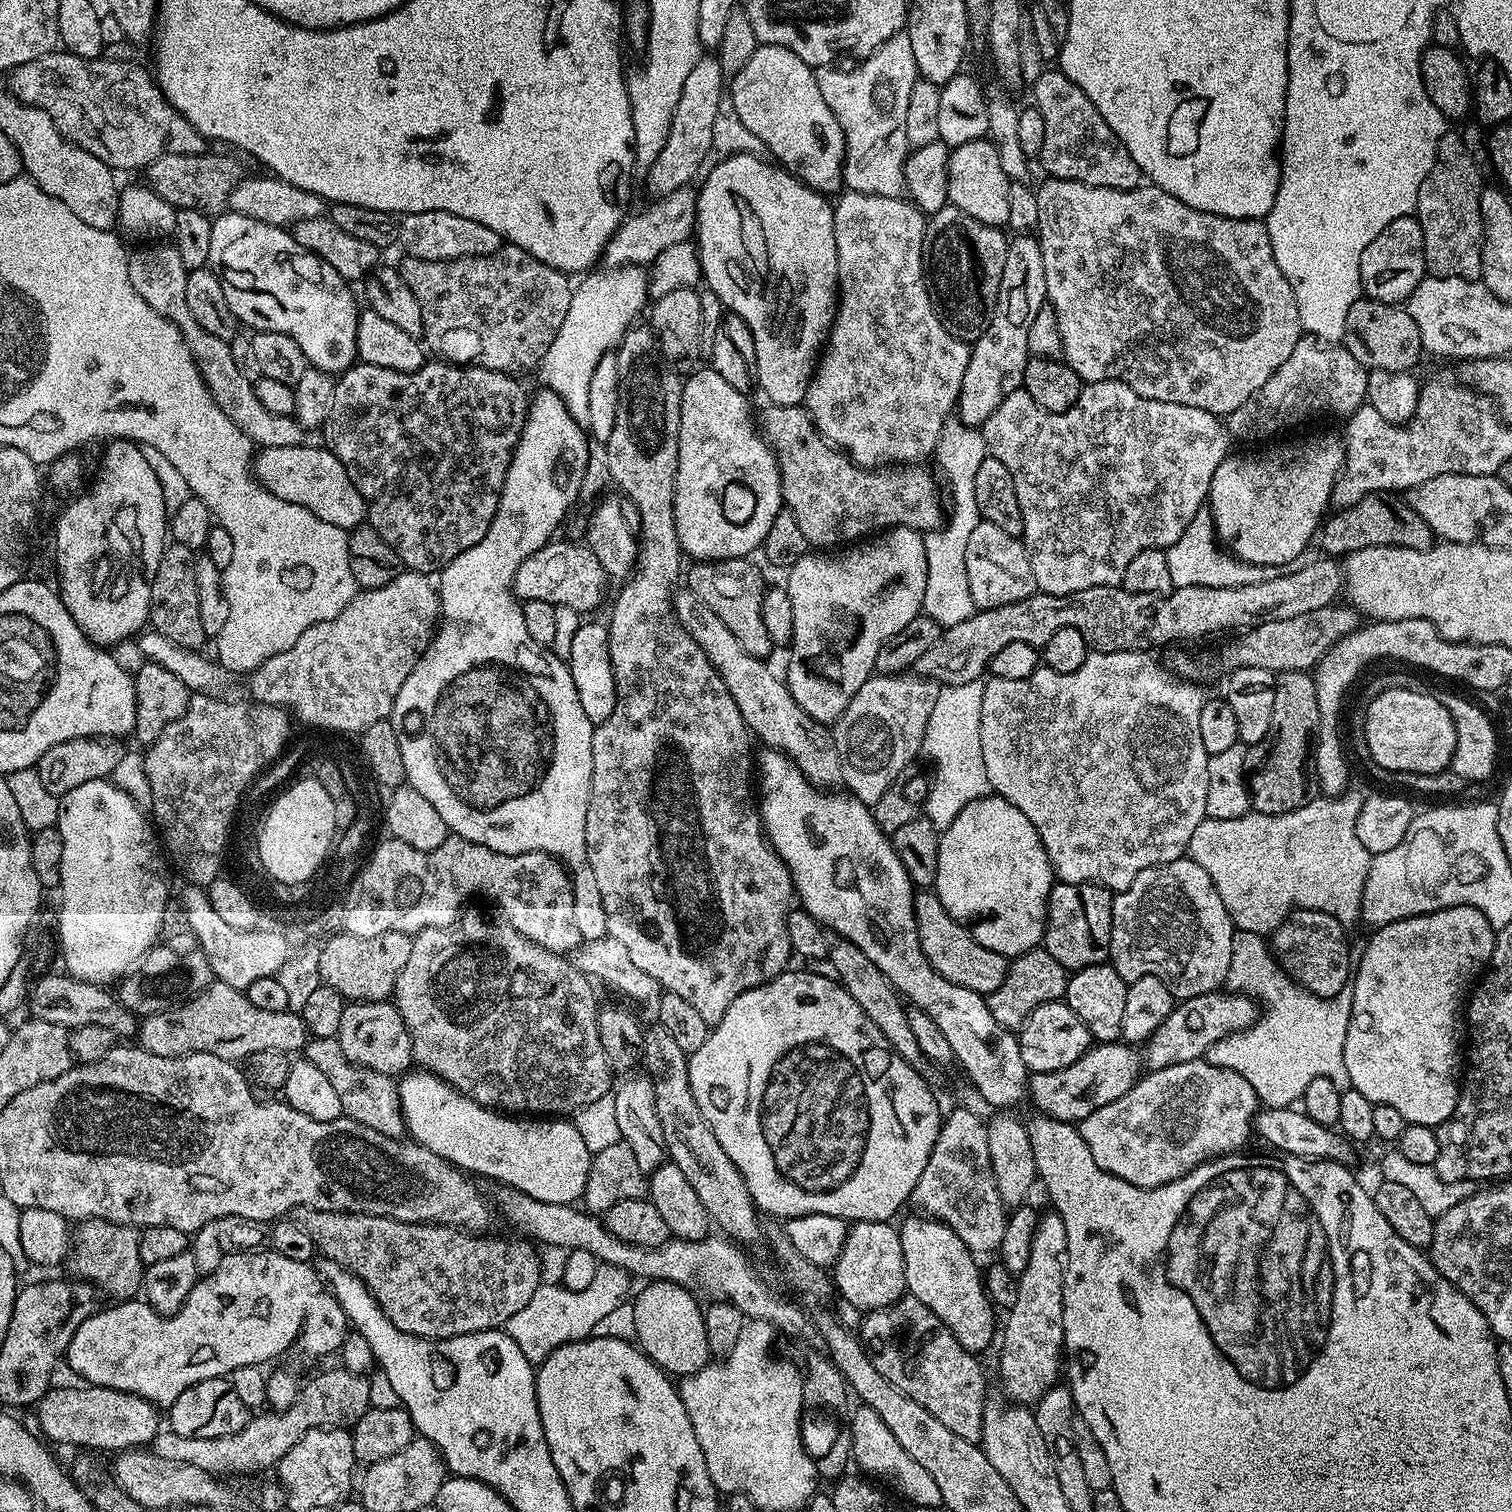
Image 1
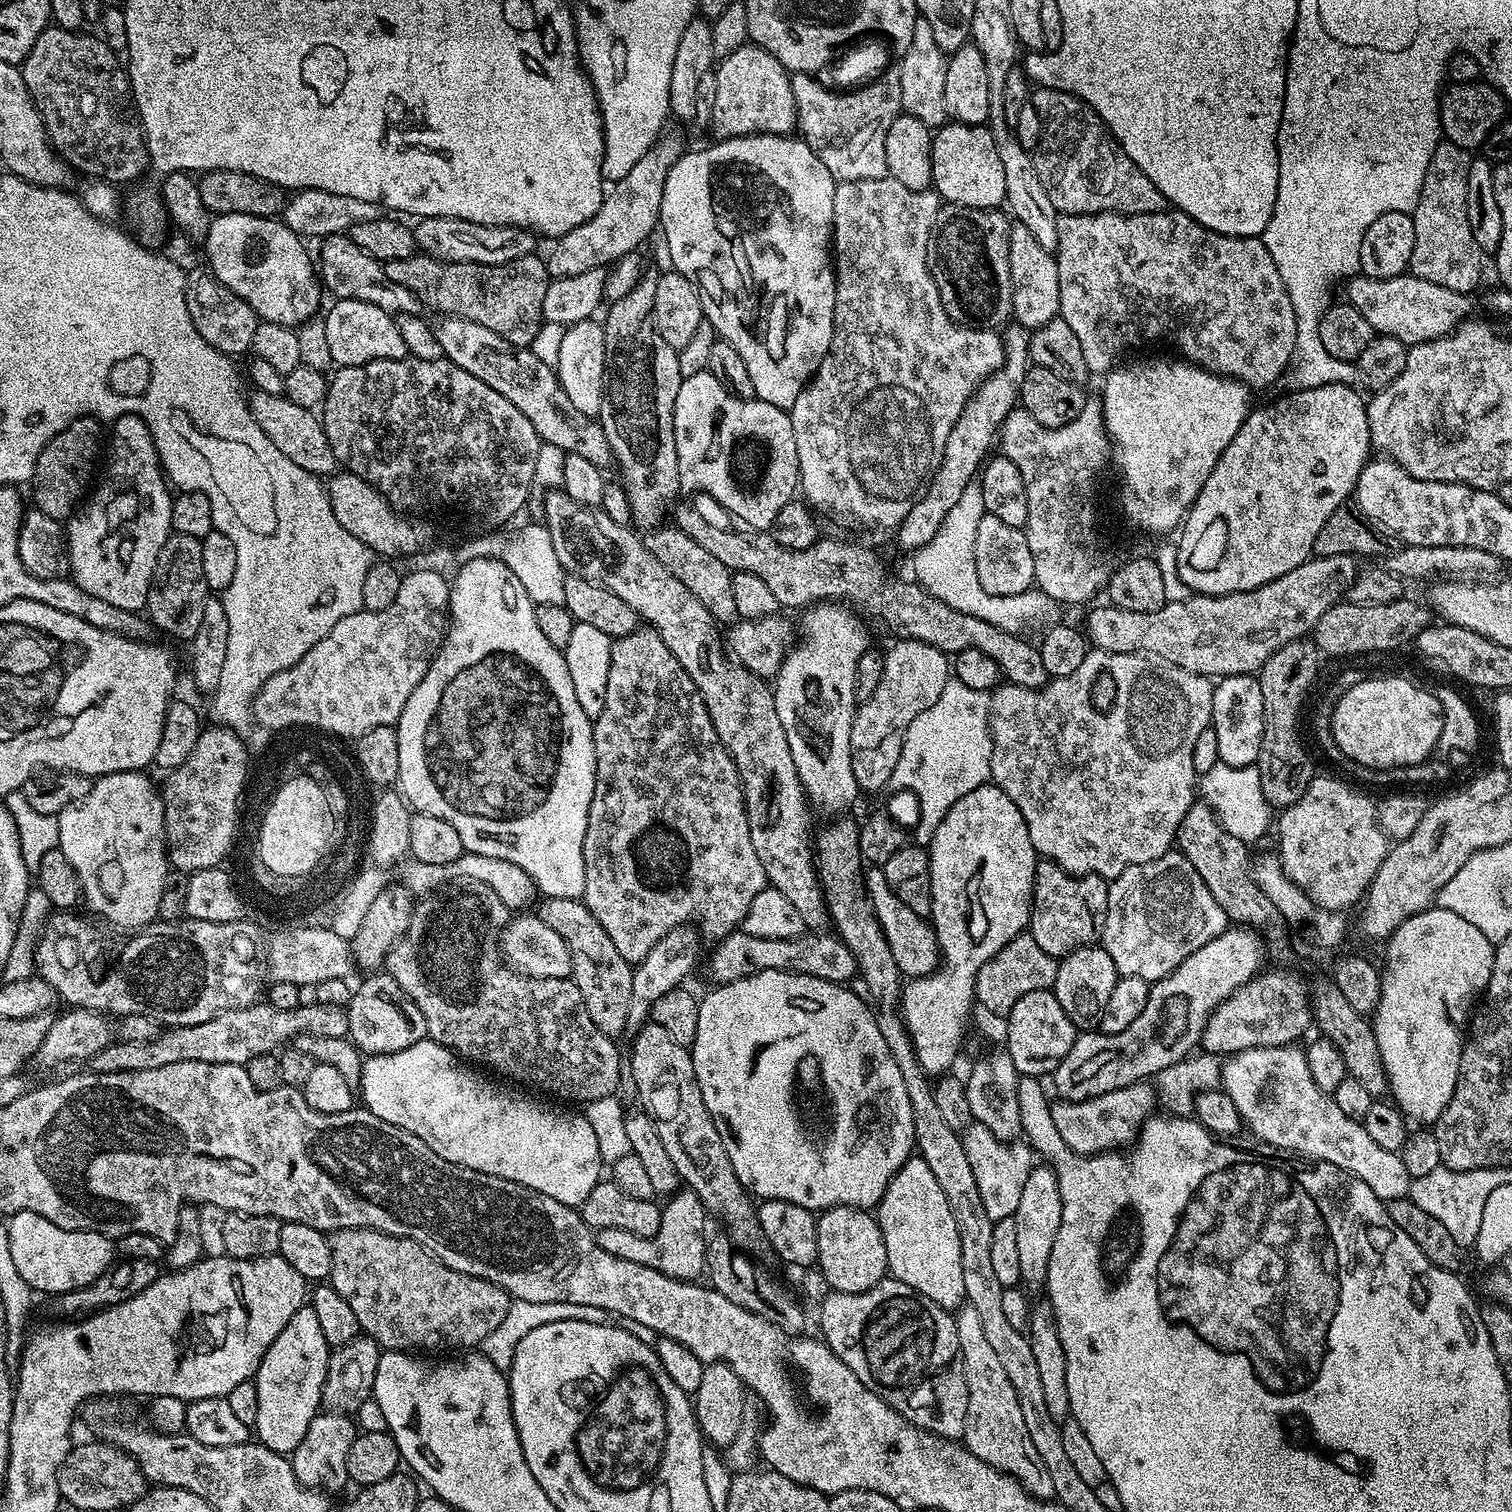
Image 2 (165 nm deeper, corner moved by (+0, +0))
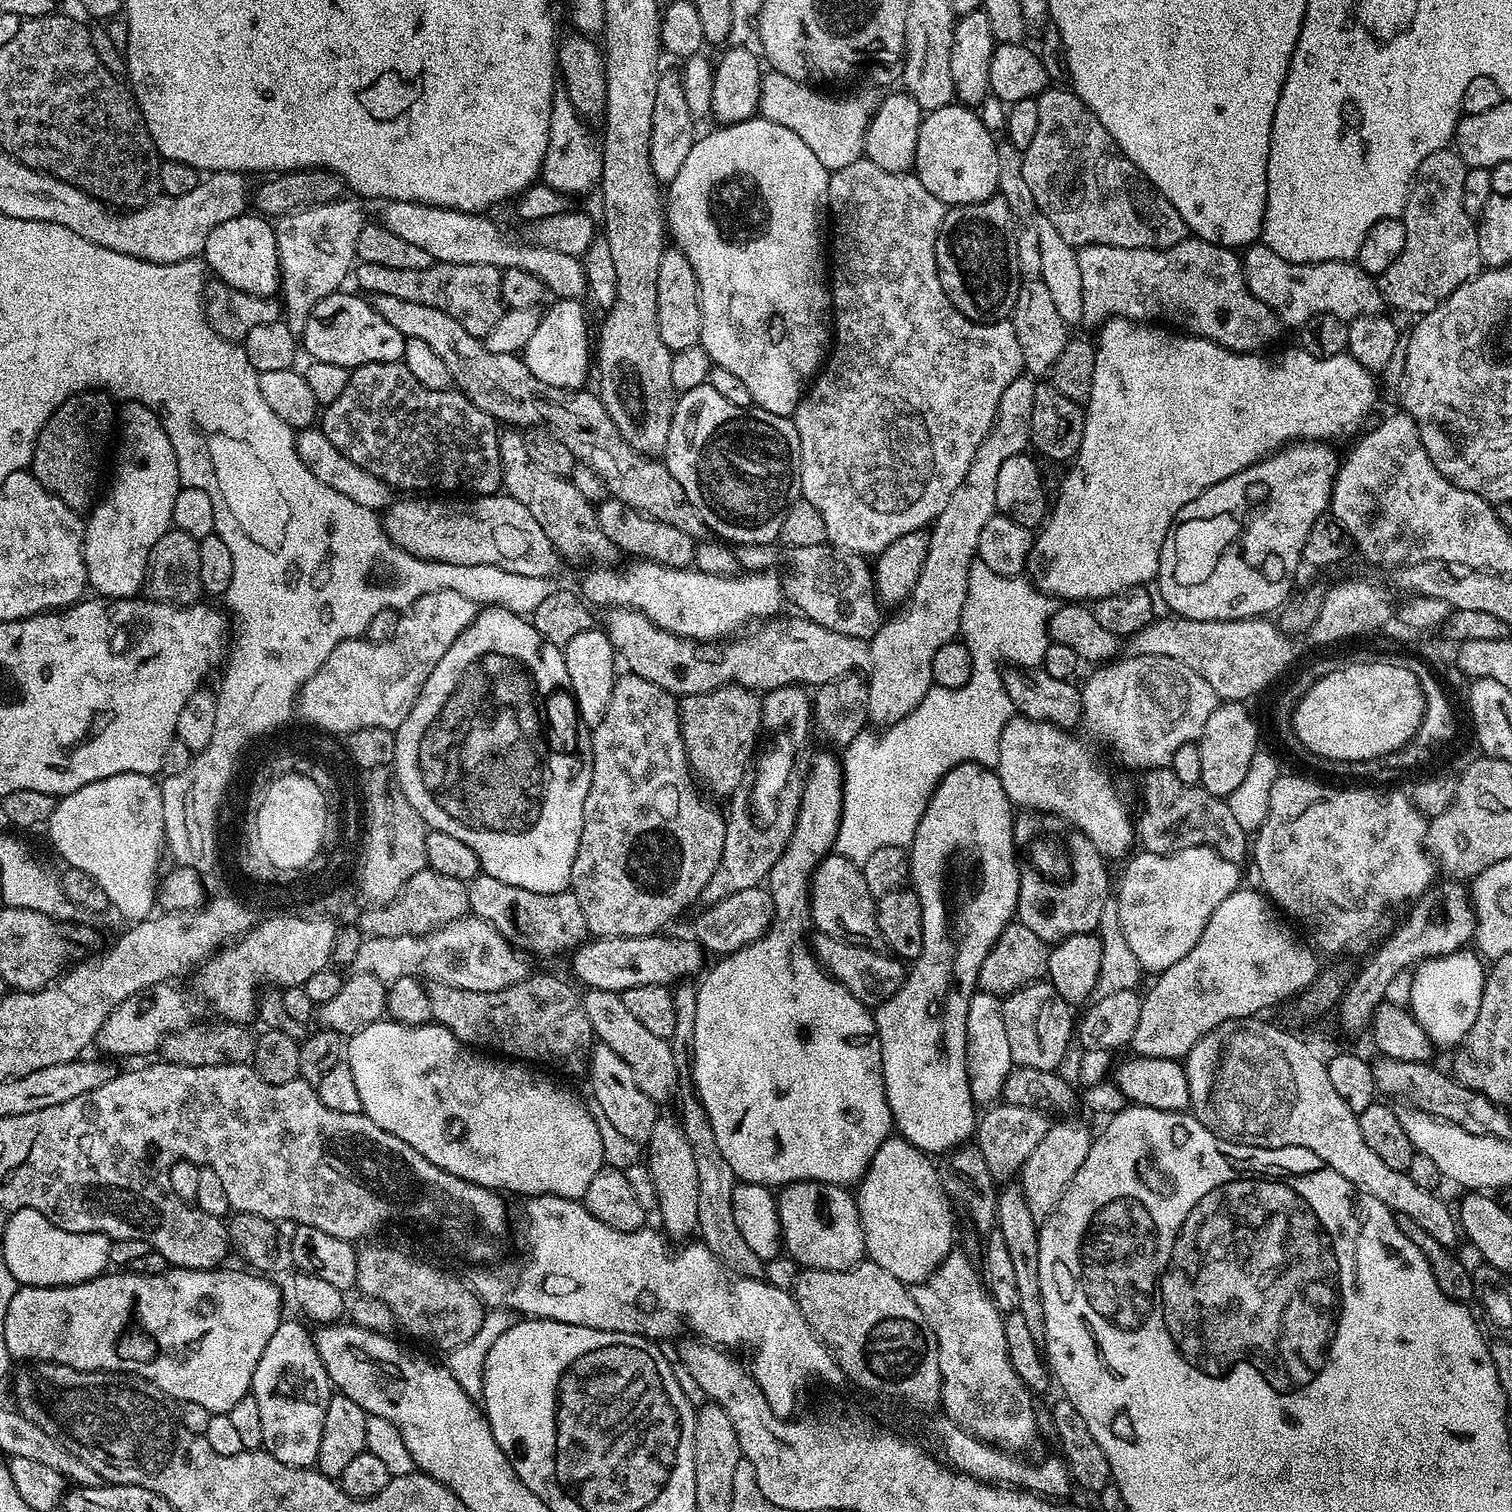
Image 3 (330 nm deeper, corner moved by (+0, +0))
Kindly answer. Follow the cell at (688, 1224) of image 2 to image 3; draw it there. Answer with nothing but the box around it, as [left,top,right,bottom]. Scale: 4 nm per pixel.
[646,1115,698,1241]

